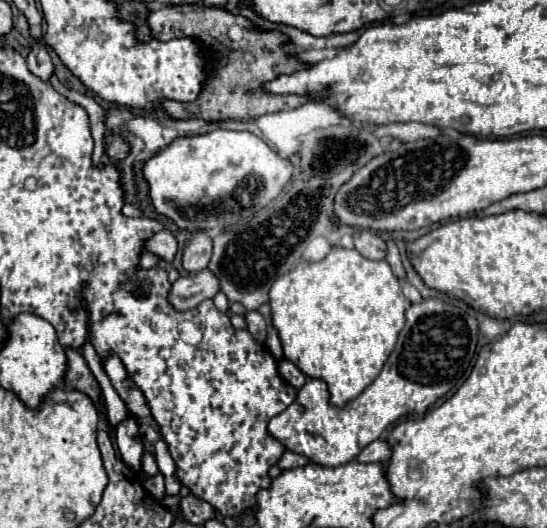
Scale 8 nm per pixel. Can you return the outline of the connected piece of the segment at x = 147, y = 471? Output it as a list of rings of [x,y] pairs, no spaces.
[[[144,451],[144,455],[142,455],[142,467],[140,467],[140,471],[142,471],[146,477],[154,477],[154,475],[158,475],[158,473],[160,473],[160,469],[158,469],[158,465],[156,465],[156,459],[152,457],[152,453]]]

